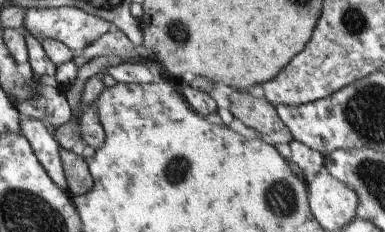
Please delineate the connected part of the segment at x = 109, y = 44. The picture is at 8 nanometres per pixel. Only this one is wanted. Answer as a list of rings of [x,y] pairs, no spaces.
[[[120,30],[108,31],[102,37],[95,40],[84,49],[82,57],[73,58],[76,65],[83,66],[85,60],[96,58],[97,56],[119,57],[124,61],[132,61],[136,58],[136,45]]]

